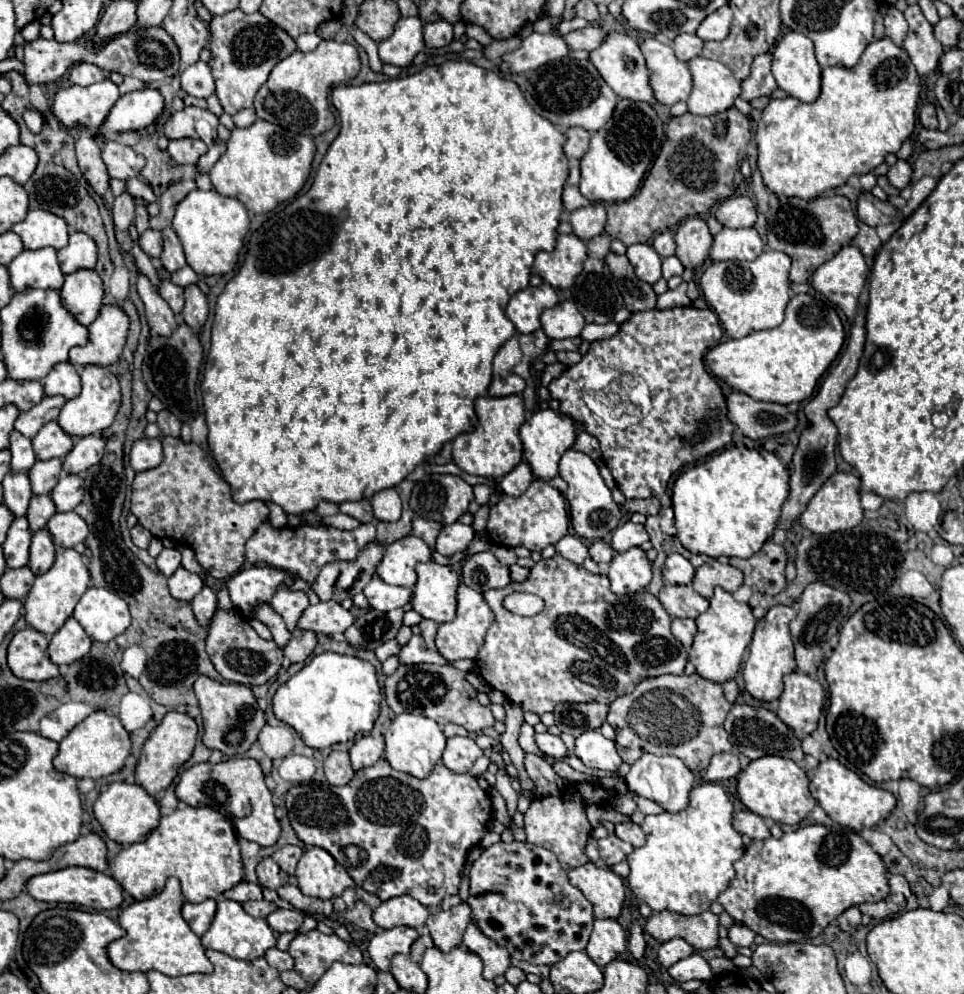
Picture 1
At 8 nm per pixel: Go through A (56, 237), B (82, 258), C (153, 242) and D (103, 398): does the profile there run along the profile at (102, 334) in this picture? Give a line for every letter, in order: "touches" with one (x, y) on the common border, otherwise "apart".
A: apart
B: apart
C: apart
D: touches (97, 364)

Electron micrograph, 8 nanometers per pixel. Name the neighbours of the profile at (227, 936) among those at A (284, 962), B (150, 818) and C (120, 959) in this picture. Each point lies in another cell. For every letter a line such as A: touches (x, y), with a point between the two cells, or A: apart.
A: touches (268, 949)
B: apart
C: touches (201, 943)

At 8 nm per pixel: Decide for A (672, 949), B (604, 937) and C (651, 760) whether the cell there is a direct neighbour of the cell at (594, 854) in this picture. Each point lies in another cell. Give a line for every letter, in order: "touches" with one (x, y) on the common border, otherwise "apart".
A: apart
B: apart
C: apart

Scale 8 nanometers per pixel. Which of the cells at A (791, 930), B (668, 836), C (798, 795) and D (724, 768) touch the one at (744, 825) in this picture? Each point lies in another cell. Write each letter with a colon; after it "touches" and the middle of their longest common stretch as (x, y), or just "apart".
A: touches (762, 838)
B: touches (733, 825)
C: touches (755, 813)
D: apart

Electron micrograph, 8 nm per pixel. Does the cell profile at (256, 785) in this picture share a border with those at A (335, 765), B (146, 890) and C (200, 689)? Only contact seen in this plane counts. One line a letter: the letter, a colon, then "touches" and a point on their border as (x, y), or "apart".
A: apart
B: touches (218, 811)
C: touches (235, 755)

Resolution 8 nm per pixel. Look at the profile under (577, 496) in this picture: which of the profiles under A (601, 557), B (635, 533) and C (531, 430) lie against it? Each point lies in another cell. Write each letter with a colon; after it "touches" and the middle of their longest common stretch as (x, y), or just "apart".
A: touches (597, 539)
B: touches (613, 530)
C: touches (560, 459)

